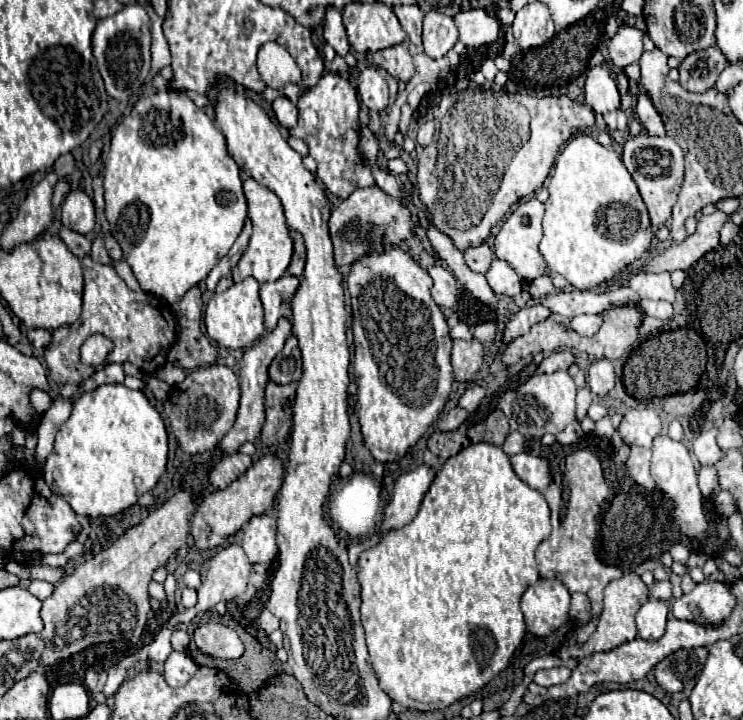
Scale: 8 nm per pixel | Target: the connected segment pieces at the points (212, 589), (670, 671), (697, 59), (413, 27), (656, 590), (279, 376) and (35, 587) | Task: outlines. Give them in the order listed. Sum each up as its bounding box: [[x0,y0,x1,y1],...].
[[193,544,251,614],[653,648,707,694],[679,46,727,92],[393,6,423,52],[650,581,672,600],[269,336,301,384],[29,580,55,600]]

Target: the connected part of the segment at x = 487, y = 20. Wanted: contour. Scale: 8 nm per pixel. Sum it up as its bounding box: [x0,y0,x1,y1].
[453,10,499,46]

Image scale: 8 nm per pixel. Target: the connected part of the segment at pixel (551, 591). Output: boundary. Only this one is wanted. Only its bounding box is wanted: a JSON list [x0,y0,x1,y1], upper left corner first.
[521,578,571,636]

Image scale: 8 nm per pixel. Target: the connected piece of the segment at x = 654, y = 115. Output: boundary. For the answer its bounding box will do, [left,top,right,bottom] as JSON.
[635,88,665,136]

